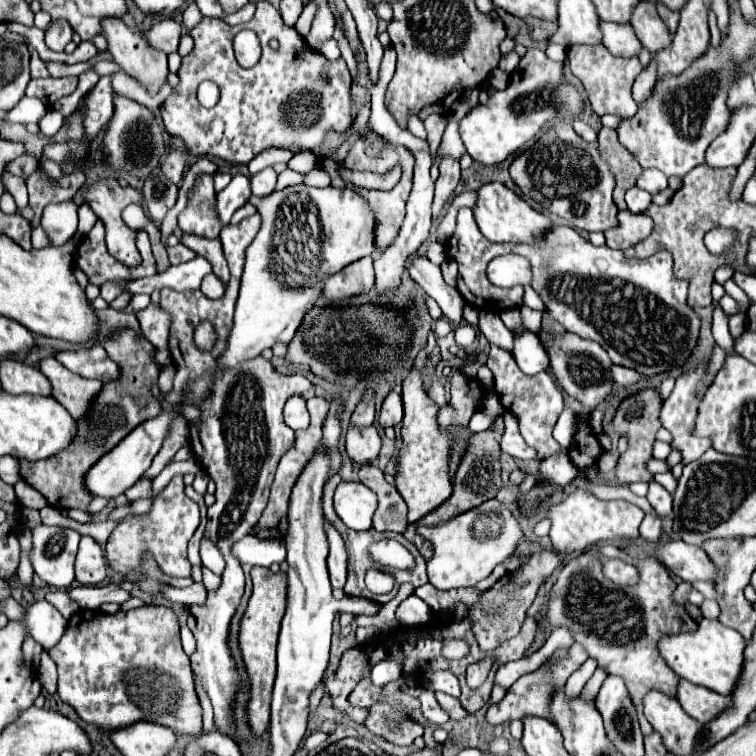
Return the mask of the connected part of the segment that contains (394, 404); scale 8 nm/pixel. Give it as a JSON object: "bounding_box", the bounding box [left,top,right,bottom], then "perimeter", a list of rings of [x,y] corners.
{"bounding_box":[379,392,403,428],"perimeter":[[[389,392],[379,412],[379,426],[381,428],[397,426],[401,424],[401,420],[403,420],[403,400],[397,392]]]}

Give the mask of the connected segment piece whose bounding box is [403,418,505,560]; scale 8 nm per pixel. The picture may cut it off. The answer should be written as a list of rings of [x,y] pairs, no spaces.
[[[497,418],[497,420],[495,420],[495,426],[491,426],[489,430],[485,430],[485,432],[481,432],[481,434],[473,434],[473,436],[469,438],[467,450],[465,450],[465,454],[461,456],[459,468],[457,468],[455,478],[453,478],[453,494],[451,494],[451,498],[447,498],[439,508],[435,508],[435,510],[429,512],[427,516],[423,516],[423,520],[419,520],[417,524],[415,524],[415,522],[409,524],[407,530],[403,532],[403,536],[419,548],[419,552],[421,552],[421,556],[423,556],[425,560],[431,558],[431,548],[429,548],[431,544],[429,544],[429,542],[423,542],[423,538],[415,534],[417,526],[433,526],[433,524],[439,524],[439,522],[443,522],[443,520],[449,520],[449,518],[453,518],[453,516],[457,516],[457,514],[461,514],[461,512],[467,512],[467,510],[471,510],[471,508],[475,508],[475,506],[481,506],[483,502],[495,498],[499,490],[503,490],[501,460],[499,460],[499,456],[501,456],[499,440],[501,440],[501,436],[503,436],[503,428],[505,428],[503,418]]]

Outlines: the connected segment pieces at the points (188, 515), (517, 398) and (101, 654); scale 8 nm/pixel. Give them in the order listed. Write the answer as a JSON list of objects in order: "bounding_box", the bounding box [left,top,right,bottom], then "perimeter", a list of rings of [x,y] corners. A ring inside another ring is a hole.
[{"bounding_box":[105,474,199,594],"perimeter":[[[175,474],[171,478],[171,482],[167,484],[167,488],[155,498],[149,514],[127,516],[125,520],[121,520],[117,524],[117,528],[111,532],[111,536],[107,540],[107,550],[105,550],[107,562],[113,570],[117,570],[123,576],[129,570],[135,570],[139,588],[145,592],[151,592],[151,594],[159,594],[159,588],[163,584],[155,582],[155,580],[147,580],[139,574],[141,552],[149,550],[165,574],[177,576],[177,578],[191,578],[191,562],[187,560],[187,542],[193,536],[193,532],[197,530],[197,526],[199,526],[199,506],[191,498],[187,498],[183,476]]]},{"bounding_box":[487,344,563,460],"perimeter":[[[491,344],[487,366],[493,372],[495,390],[499,394],[499,400],[509,412],[515,412],[515,416],[519,420],[521,436],[525,438],[525,442],[539,452],[541,460],[561,452],[561,446],[555,442],[555,438],[551,434],[553,426],[563,410],[563,394],[561,394],[559,386],[555,384],[553,376],[549,372],[539,372],[535,376],[527,376],[527,374],[519,372],[519,366],[515,364],[511,352],[507,352],[495,344]]]},{"bounding_box":[47,604,201,734],"perimeter":[[[147,604],[115,614],[79,610],[69,618],[59,644],[47,652],[59,670],[59,698],[71,704],[85,722],[91,722],[101,730],[123,728],[137,720],[151,720],[185,734],[197,734],[201,730],[201,706],[193,688],[189,656],[181,648],[179,622],[171,608]]]}]

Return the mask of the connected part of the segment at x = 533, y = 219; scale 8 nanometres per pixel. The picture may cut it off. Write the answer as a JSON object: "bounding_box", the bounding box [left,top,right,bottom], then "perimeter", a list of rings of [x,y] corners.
{"bounding_box":[473,182,553,242],"perimeter":[[[501,182],[483,184],[477,190],[473,214],[481,234],[491,242],[533,242],[541,232],[545,232],[553,224],[545,214],[533,210],[525,200],[521,200],[513,190],[509,190]]]}

